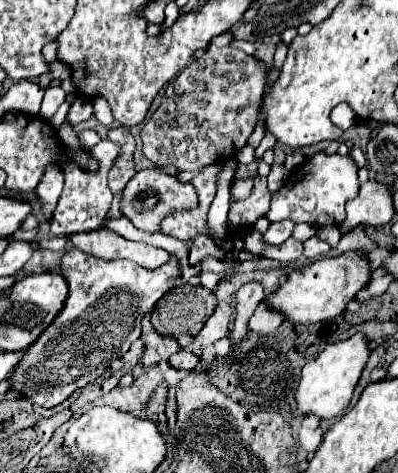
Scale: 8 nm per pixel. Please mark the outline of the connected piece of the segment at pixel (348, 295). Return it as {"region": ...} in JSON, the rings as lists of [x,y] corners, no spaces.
{"region":[[[349,250],[335,258],[319,258],[311,266],[303,266],[289,274],[287,282],[279,286],[279,290],[267,298],[275,310],[283,312],[291,324],[315,324],[323,320],[333,320],[343,314],[347,304],[355,300],[355,296],[369,284],[371,280],[371,262],[365,254]]]}

